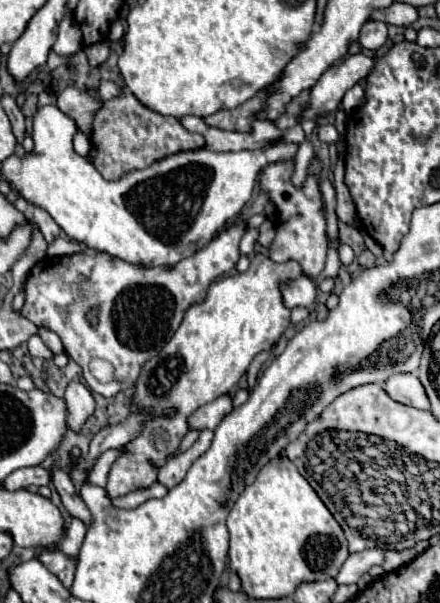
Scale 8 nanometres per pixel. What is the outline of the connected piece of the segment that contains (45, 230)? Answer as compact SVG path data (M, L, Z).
M34 206L34 210L32 210L32 220L38 224L40 232L44 234L44 238L46 238L48 242L52 242L54 236L60 234L60 226L54 222L54 218L52 218L44 208Z

